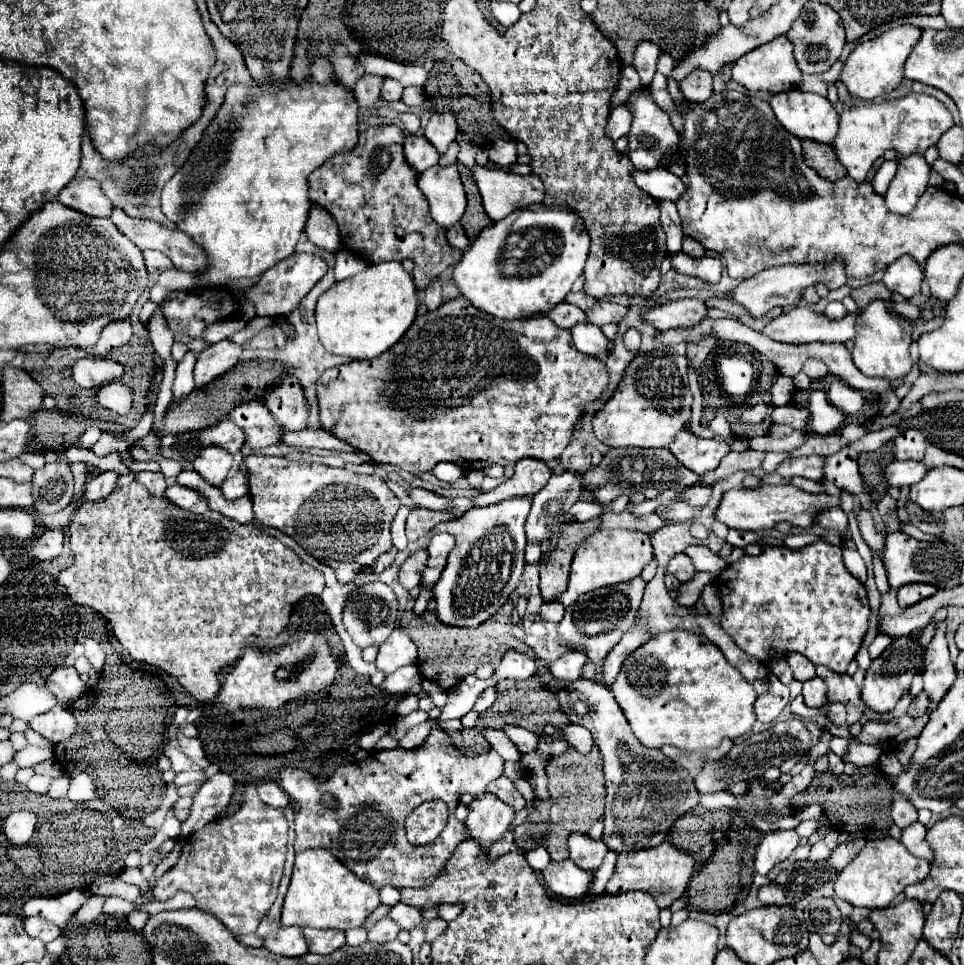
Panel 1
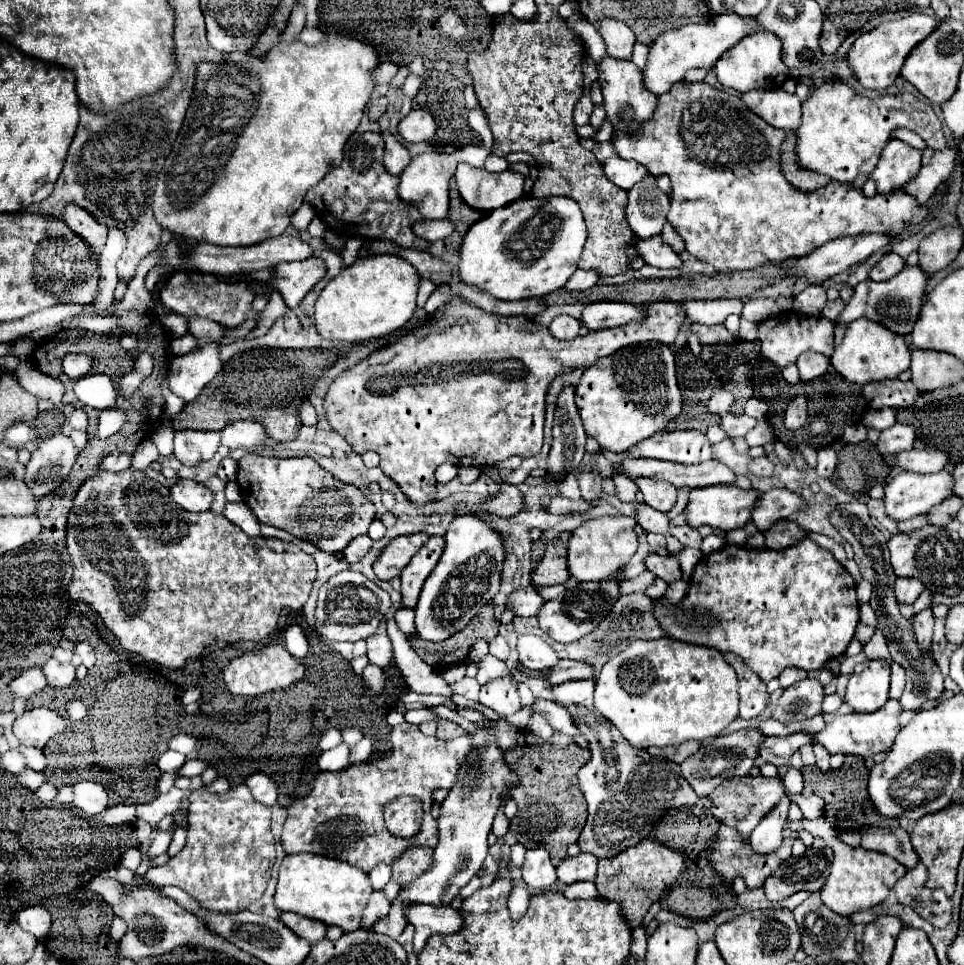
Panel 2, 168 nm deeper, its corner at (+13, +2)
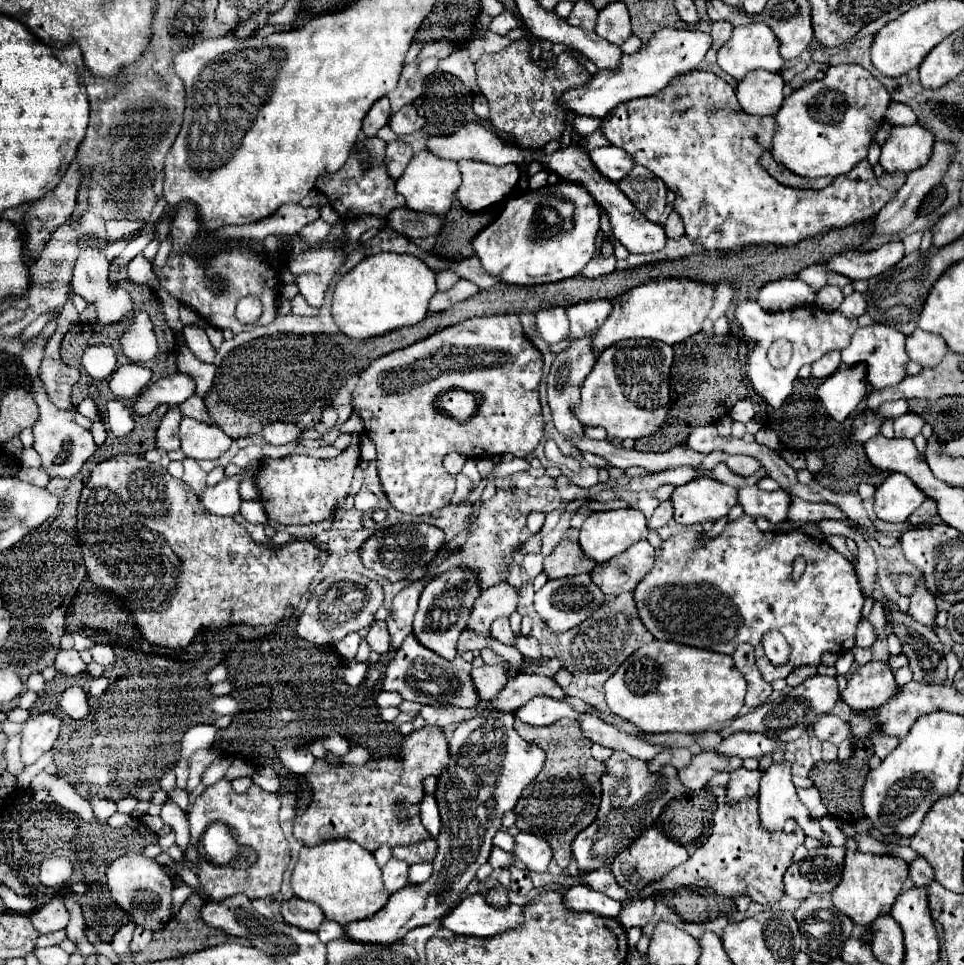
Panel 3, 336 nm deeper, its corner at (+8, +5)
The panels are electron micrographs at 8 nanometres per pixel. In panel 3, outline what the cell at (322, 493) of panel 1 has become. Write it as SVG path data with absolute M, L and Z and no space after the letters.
M358 444L348 446L340 456L332 460L320 460L312 456L286 456L278 460L266 460L256 476L260 490L260 502L266 508L268 520L290 524L316 524L332 516L340 502L346 498L352 474L360 462Z

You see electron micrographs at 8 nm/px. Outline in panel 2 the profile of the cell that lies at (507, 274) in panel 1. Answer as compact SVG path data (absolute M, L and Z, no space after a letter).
M523 197L469 227L459 251L457 277L501 301L545 297L569 281L585 239L587 227L577 201L569 197L551 197L551 201Z

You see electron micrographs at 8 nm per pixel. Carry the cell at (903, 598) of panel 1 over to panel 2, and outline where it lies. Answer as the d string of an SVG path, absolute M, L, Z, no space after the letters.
M897 579L895 581L895 597L899 603L915 603L915 599L921 595L925 587L919 583L919 579Z

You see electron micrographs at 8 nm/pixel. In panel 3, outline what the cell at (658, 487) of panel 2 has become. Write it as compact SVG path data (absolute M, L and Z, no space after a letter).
M670 500L660 502L660 506L654 510L652 518L648 520L648 528L658 530L658 528L662 528L670 518L672 518L672 504L670 504Z

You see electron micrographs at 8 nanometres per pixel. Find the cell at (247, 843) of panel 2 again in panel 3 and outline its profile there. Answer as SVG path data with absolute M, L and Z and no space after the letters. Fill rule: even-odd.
M226 778L208 786L194 800L192 810L188 814L191 834L190 848L184 854L182 866L192 868L192 862L200 864L198 878L202 882L204 896L208 896L210 900L222 900L232 894L246 894L250 900L256 900L256 898L268 898L280 890L284 872L290 864L290 850L288 850L288 840L280 828L278 812L280 812L280 796L278 794L266 792L256 784L252 784L244 794L236 794L232 790L232 784ZM212 822L224 822L226 826L236 828L236 834L244 840L244 844L252 846L258 852L258 860L252 864L250 870L236 870L232 866L214 866L200 858L196 846L198 846L200 836Z

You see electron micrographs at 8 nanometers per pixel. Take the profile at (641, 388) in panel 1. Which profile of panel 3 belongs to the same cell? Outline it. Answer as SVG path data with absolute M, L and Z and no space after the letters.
M622 340L612 344L598 356L596 366L586 376L586 380L580 386L580 404L574 406L574 416L586 424L586 426L602 426L610 436L616 436L620 440L632 438L644 438L648 434L654 434L664 420L668 418L670 410L670 366L672 366L672 346L658 340Z

